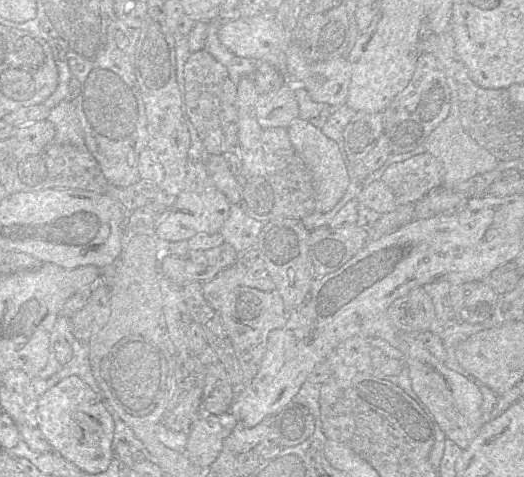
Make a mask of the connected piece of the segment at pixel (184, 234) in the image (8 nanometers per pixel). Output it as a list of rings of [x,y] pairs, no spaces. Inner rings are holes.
[[[190,156],[188,161],[185,187],[172,208],[165,214],[159,214],[159,225],[155,236],[160,241],[172,243],[188,241],[199,234],[219,233],[229,218],[231,204],[226,196],[216,188],[205,188],[208,173],[204,163]]]

